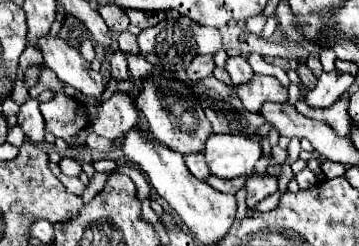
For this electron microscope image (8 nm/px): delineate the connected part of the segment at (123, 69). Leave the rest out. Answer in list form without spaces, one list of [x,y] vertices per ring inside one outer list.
[[[123,52],[121,54],[111,54],[109,56],[109,64],[111,64],[111,74],[117,82],[121,80],[129,80],[129,70],[127,70],[127,62],[123,62]]]

